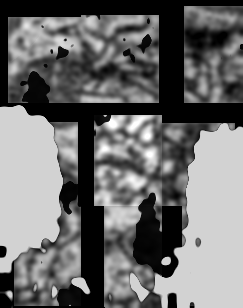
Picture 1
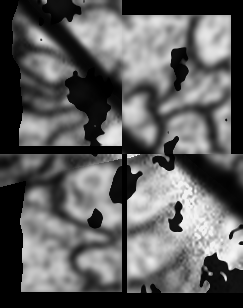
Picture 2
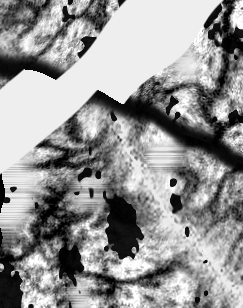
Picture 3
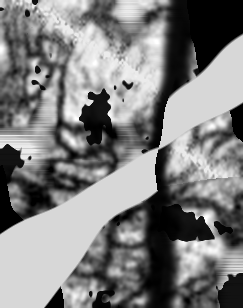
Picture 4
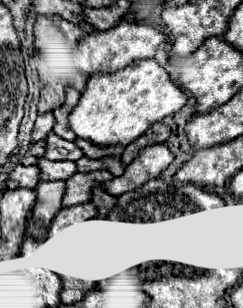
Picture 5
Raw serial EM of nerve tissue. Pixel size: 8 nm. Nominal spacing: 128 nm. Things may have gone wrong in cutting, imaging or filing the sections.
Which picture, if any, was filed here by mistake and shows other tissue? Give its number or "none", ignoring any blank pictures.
1

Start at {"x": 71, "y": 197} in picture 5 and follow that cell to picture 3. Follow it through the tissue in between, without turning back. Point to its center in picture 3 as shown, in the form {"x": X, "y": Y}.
{"x": 51, "y": 182}

